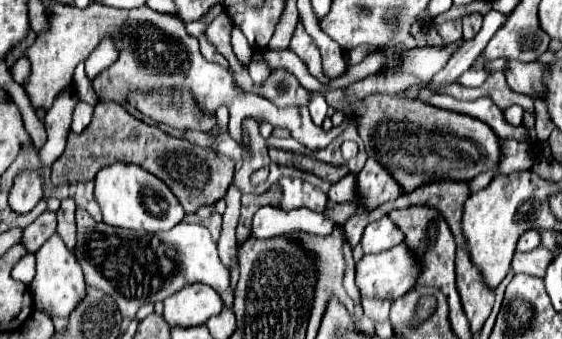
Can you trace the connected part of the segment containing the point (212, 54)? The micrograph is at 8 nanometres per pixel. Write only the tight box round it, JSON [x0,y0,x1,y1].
[198,34,228,68]

